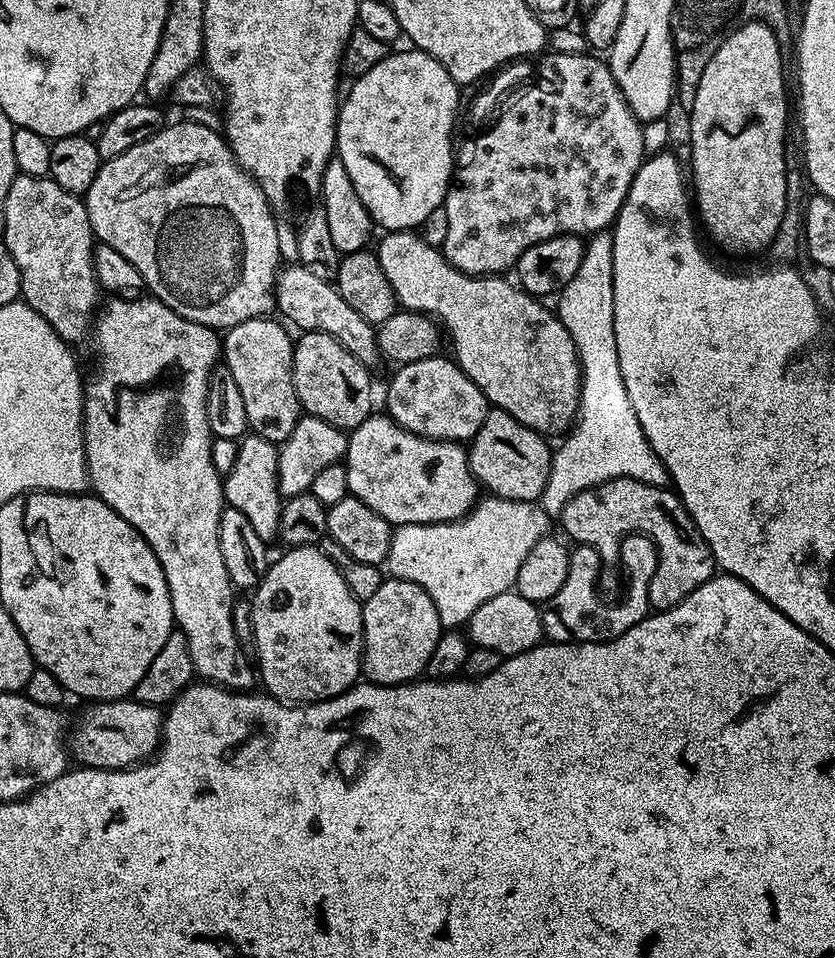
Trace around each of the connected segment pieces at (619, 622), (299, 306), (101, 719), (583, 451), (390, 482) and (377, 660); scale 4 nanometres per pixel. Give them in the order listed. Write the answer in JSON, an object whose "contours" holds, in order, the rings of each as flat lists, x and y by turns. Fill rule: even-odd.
{"contours":[[[625,535,618,544,620,564,624,567,624,597,617,604,607,604,600,597,596,583,600,580,600,556,597,549,576,544,568,553,566,582,554,598,543,601,544,634,557,644,604,644,626,634,650,615,650,578,656,569,656,543,648,536]],[[292,262,281,267,280,271,276,273,275,293,275,311,277,313,280,311,279,315,289,325,297,324,300,332,330,334,330,338,342,342,342,346,346,346,346,350,350,350,350,354,354,354,354,358,358,358,358,362,369,366,381,363,382,357,378,350,375,327,369,320,362,318,362,314,358,314,358,310,353,310,346,303,346,298,342,298,335,283,317,278,314,274,310,274,310,270,306,270,303,264]],[[135,698,102,700,93,703,80,716,76,729,70,732,70,756,86,768,131,768,155,757,161,744,164,719,154,704,143,704]],[[611,231,593,232,587,237,582,262,574,278,570,278,570,282,566,282,566,286,560,289,558,299,560,301,554,304,554,311,566,330,570,330,570,338,574,338,580,359,580,407,576,410,570,431,559,441,560,449,557,447,553,451,550,478,546,478,546,490,538,501,540,507,552,518,559,517,566,502,574,498,574,494,611,480,634,478,659,488,667,488,670,484,666,466,662,466,658,454,654,454,650,442,646,442,642,434,642,426,630,406,630,394,626,394,622,370,618,366,618,342,614,342,614,242]],[[373,414,348,437,348,455,344,457,346,482,351,495,358,497,374,514,393,526,402,524,437,524,462,518,478,503,478,485,468,465,465,445,450,440,427,440,398,426,387,414]],[[386,578,376,593,363,601,364,655,362,672,374,684,407,684,427,669,430,654,438,646,440,619,430,594,414,582]]]}

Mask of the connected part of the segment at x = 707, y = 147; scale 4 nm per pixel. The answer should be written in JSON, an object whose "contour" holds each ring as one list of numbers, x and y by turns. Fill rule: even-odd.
{"contour":[[744,22,737,32,717,43,715,54,710,62,706,62,706,70,702,70,698,94,694,94,694,106,690,110,690,184,694,189,694,208,703,231,705,228,713,242,728,252,764,252,777,234,786,210,788,171,782,159,782,149,790,113,788,96,784,93,784,72,786,66,770,26]]}

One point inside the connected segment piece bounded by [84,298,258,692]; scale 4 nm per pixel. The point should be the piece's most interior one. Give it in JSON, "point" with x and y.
{"point":[147,439]}

